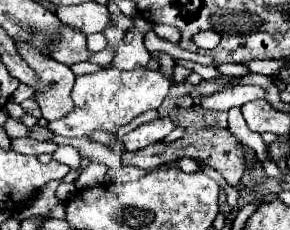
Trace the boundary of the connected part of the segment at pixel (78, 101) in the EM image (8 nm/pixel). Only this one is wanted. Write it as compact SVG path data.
M118 67L110 69L100 69L98 73L90 75L80 75L76 77L74 89L72 89L72 99L74 99L74 111L68 113L64 119L48 123L48 129L52 129L54 135L62 137L84 137L90 135L92 131L106 131L106 133L116 133L120 127L128 125L134 117L148 109L158 109L168 95L170 81L150 69L134 69L134 71L124 71Z

